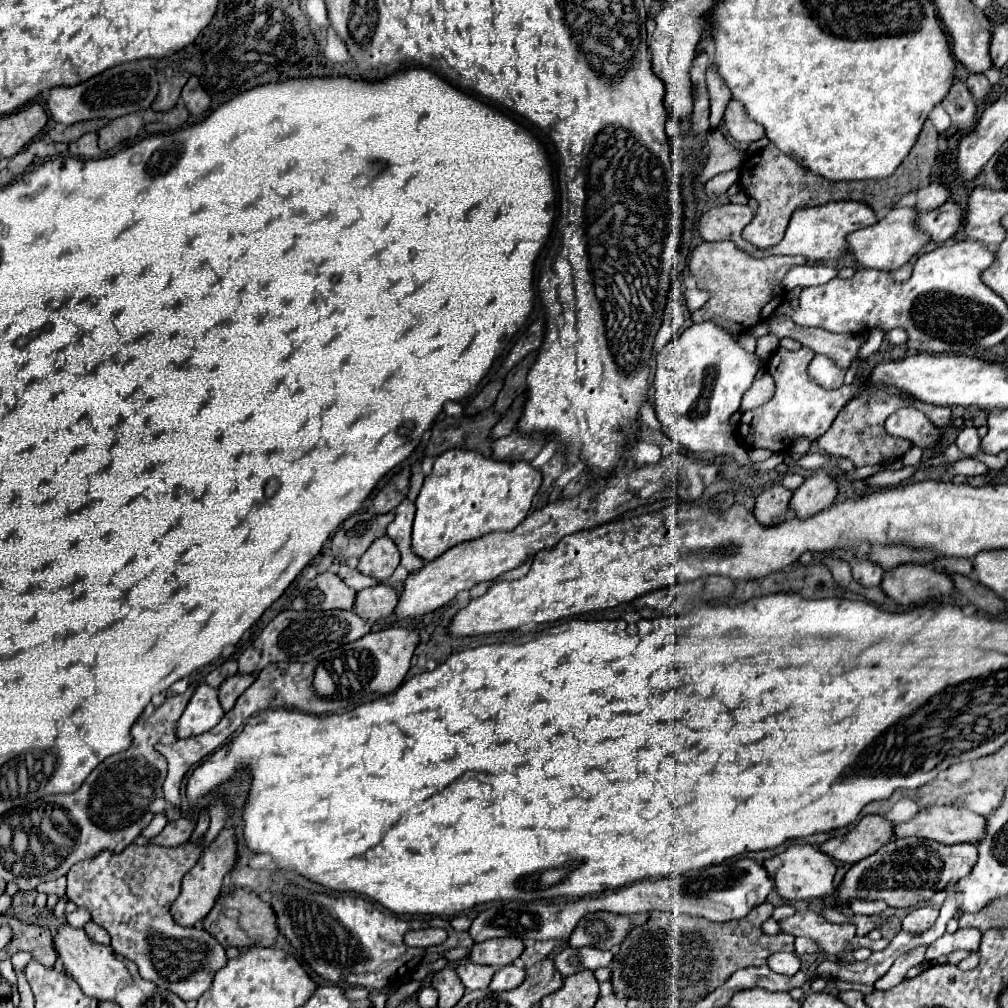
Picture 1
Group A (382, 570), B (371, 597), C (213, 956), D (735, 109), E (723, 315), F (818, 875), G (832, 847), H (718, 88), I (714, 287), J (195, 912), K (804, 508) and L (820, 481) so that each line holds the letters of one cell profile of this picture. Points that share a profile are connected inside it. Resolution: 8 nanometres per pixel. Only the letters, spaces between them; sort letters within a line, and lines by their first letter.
A
B
C
D
E I
F
G
H
J
K L

